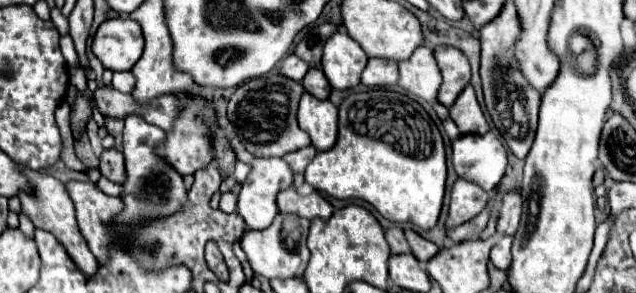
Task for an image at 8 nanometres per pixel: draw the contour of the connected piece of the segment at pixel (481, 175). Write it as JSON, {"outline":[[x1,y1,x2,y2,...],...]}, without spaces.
{"outline":[[494,133,460,135,452,141,452,165,460,179,492,191,506,171,508,153]]}

